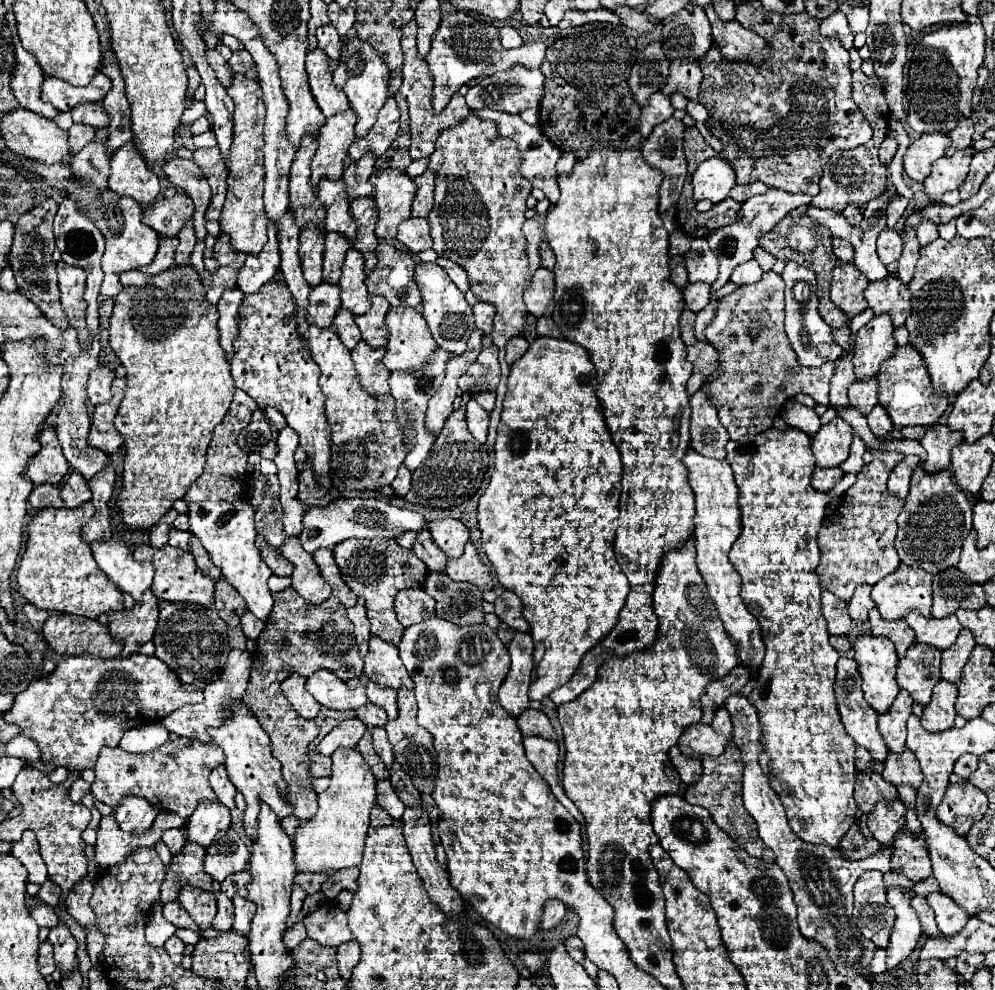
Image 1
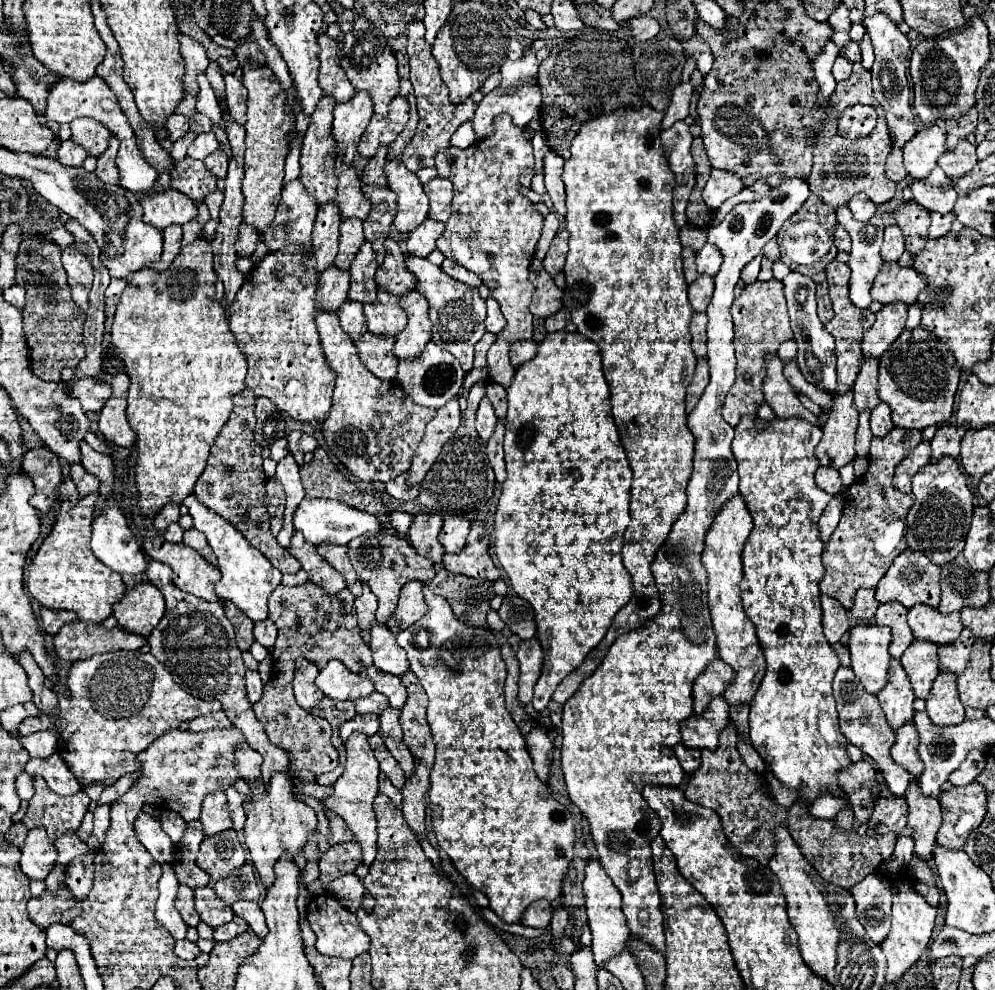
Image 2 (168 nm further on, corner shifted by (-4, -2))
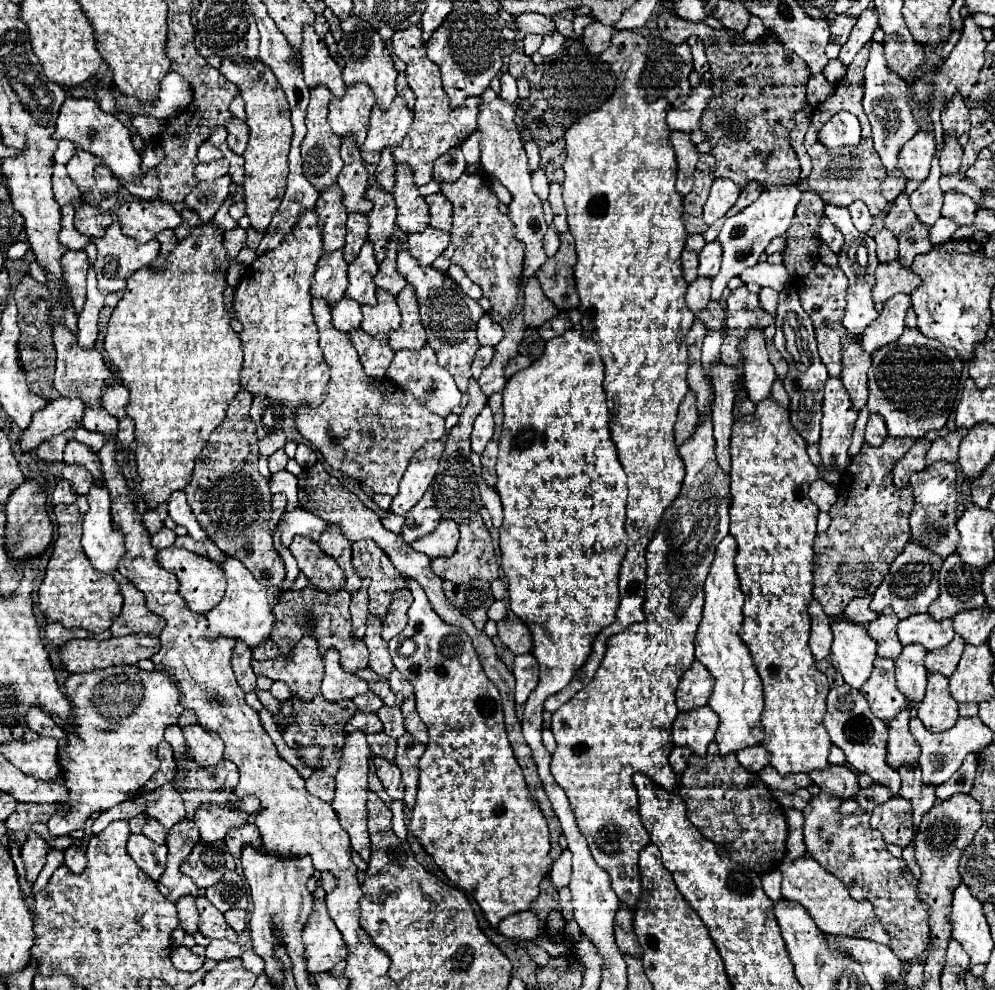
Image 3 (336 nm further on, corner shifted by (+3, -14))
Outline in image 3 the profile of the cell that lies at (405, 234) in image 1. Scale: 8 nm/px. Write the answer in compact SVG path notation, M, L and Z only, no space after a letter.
M425 228L423 232L413 232L409 234L409 252L413 258L419 260L419 264L429 266L437 256L441 256L443 248L449 244L451 234L445 230L435 230L435 228Z

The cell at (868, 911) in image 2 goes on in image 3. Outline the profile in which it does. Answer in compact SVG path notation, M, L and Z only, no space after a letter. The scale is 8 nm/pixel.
M799 858L795 862L783 862L781 868L783 872L783 898L785 900L795 900L801 906L807 908L807 912L813 916L815 924L827 932L827 934L843 934L843 936L853 936L853 938L867 938L879 944L889 944L889 934L883 930L881 922L877 920L873 906L863 900L857 902L851 898L849 890L841 880L835 880L825 868L821 868L813 858Z

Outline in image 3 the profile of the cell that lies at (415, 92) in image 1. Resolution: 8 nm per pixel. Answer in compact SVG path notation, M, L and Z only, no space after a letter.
M409 26L405 30L397 30L393 34L393 52L407 64L407 82L411 90L417 96L415 102L415 122L409 128L407 136L401 140L399 146L393 148L393 158L397 162L405 162L413 168L415 184L427 184L431 182L433 174L433 162L445 154L449 148L461 146L473 130L477 130L477 98L465 100L461 108L451 108L449 98L445 96L445 90L441 86L441 76L437 64L433 64L427 54L425 54L425 44L421 40L421 28L419 26Z

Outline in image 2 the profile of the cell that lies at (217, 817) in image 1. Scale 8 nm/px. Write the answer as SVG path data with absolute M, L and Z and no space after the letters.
M212 792L202 802L202 814L200 822L206 836L214 836L216 832L224 832L232 828L232 818L226 806L226 794L224 792Z

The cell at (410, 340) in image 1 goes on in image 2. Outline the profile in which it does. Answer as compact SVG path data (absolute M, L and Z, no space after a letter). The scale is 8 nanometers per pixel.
M410 292L400 298L400 306L408 314L406 328L396 336L394 354L398 360L416 360L432 340L432 324L428 318L428 302L420 292Z

